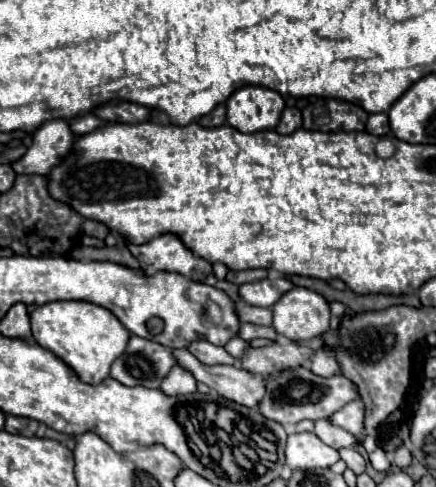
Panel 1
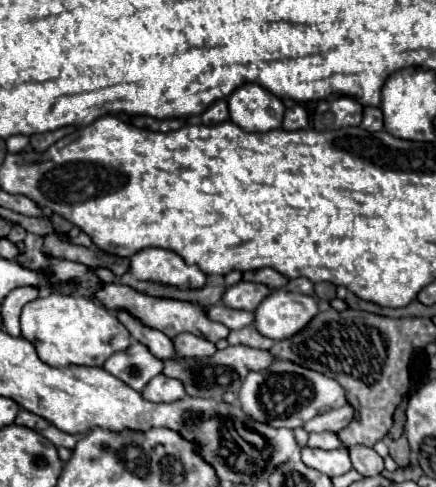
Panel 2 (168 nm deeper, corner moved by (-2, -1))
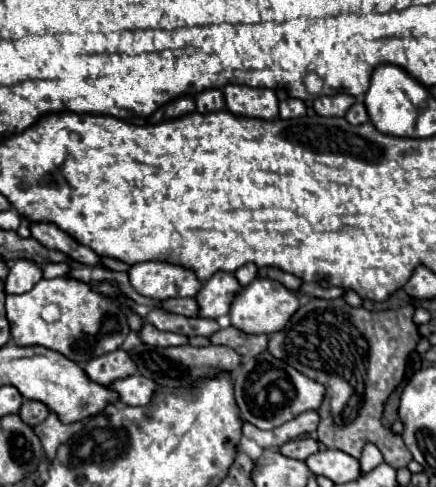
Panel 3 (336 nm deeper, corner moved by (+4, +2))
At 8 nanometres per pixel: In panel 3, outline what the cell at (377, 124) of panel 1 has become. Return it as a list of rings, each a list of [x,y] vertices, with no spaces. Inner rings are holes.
[[[358,99],[358,101],[348,109],[346,119],[348,119],[348,123],[352,123],[352,125],[360,125],[360,123],[366,123],[366,121],[368,121],[366,107],[364,107],[364,103],[362,103],[360,99]]]

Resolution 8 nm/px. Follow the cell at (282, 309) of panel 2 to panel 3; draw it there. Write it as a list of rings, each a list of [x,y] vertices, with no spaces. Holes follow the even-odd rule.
[[[256,277],[250,285],[242,287],[236,295],[234,301],[230,305],[230,323],[244,331],[244,333],[276,333],[280,331],[288,319],[292,317],[292,313],[298,309],[298,299],[292,291],[288,291],[282,283],[272,281],[272,279],[262,279]]]

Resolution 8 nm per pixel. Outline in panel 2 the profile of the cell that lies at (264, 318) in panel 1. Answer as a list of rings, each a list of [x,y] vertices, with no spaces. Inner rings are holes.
[[[222,304],[210,306],[210,308],[206,308],[206,312],[212,320],[226,324],[230,330],[238,330],[238,328],[250,326],[254,322],[254,312],[234,310],[234,308],[228,308],[228,306],[222,306]]]

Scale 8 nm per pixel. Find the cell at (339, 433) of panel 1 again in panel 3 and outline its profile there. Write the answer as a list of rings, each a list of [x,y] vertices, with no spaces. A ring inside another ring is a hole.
[[[294,439],[294,441],[286,441],[278,451],[284,457],[306,461],[308,455],[312,455],[312,453],[318,451],[318,443],[314,439]]]

